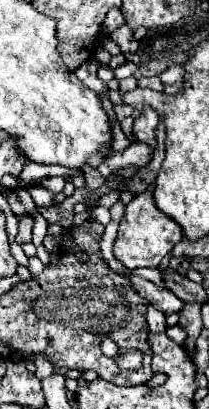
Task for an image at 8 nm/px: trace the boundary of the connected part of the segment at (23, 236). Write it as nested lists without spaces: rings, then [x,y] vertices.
[[[22,216],[20,218],[20,224],[18,224],[18,236],[16,236],[16,242],[18,244],[26,244],[32,240],[32,226],[34,226],[34,220],[30,216]]]

